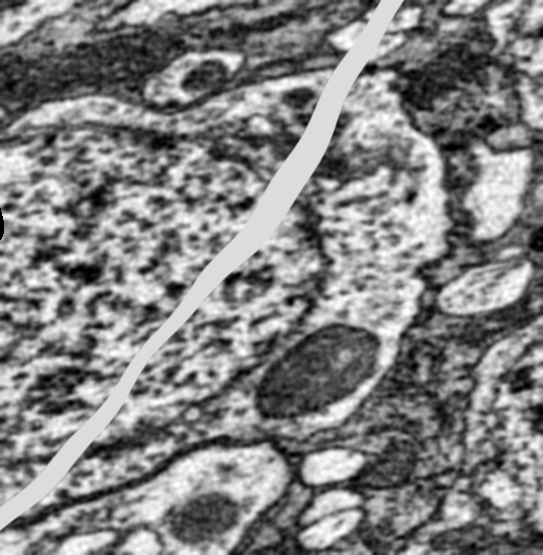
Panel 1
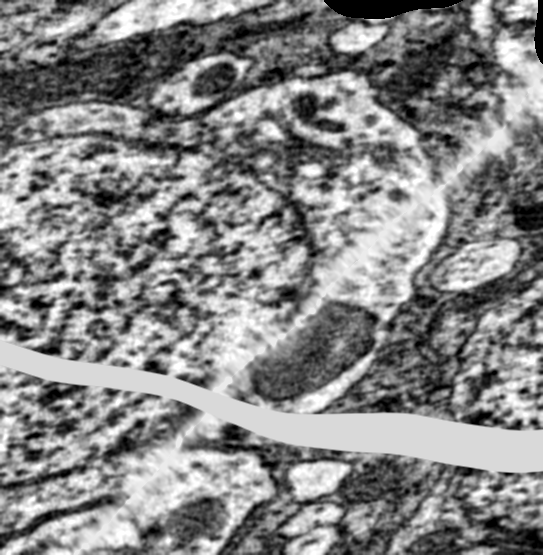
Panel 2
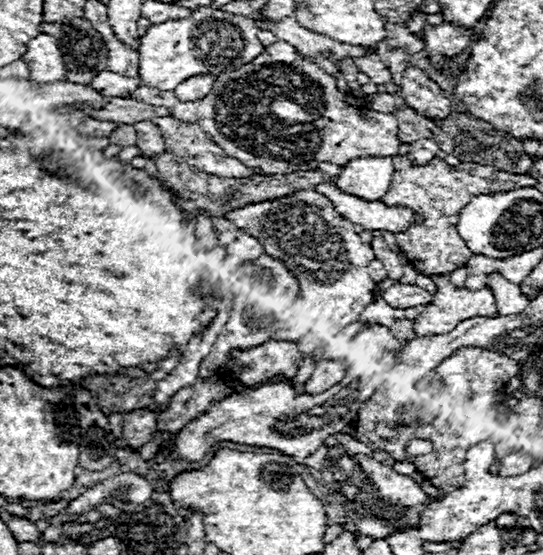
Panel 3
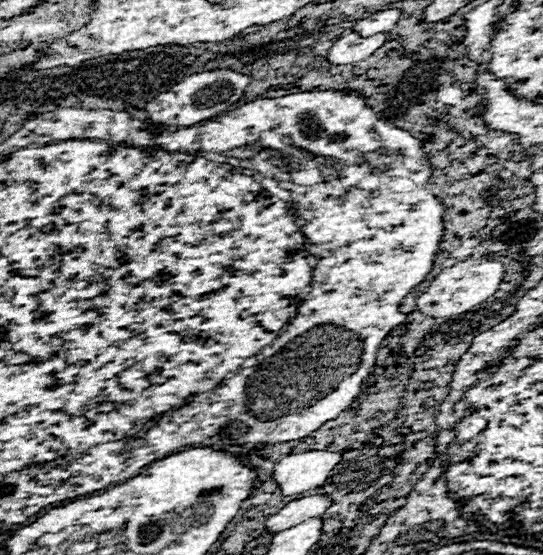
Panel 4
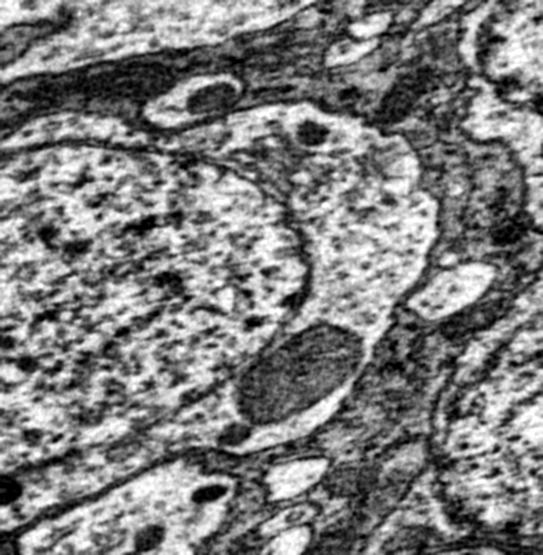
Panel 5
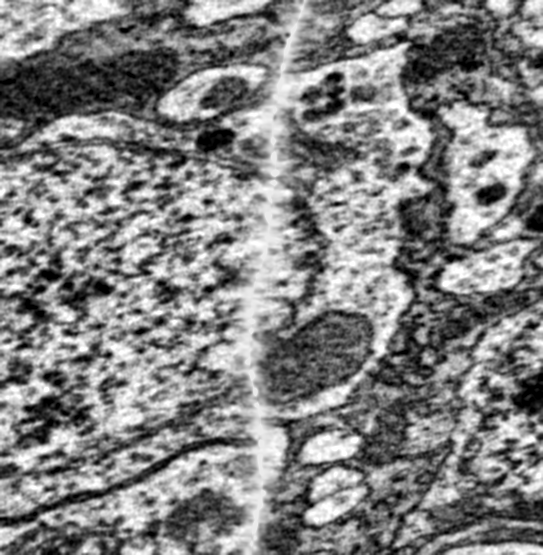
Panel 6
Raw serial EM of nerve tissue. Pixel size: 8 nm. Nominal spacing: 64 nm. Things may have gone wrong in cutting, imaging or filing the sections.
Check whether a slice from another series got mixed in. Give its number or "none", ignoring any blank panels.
3

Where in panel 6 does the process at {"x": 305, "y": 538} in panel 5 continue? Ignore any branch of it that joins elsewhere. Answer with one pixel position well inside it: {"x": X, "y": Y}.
{"x": 320, "y": 515}

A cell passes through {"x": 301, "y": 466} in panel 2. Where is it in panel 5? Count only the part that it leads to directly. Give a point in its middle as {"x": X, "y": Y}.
{"x": 284, "y": 481}

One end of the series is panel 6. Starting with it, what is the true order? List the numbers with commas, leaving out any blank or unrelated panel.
6, 1, 2, 4, 5

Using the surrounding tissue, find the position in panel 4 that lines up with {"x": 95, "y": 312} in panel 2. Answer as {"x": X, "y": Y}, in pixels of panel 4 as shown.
{"x": 99, "y": 317}

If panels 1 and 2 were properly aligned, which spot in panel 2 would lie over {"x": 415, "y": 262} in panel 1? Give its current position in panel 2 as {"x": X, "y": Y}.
{"x": 412, "y": 236}

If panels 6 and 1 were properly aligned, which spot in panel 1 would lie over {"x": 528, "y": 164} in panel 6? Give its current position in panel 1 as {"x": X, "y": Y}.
{"x": 538, "y": 180}

